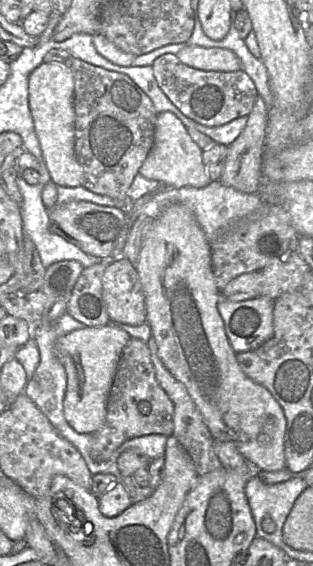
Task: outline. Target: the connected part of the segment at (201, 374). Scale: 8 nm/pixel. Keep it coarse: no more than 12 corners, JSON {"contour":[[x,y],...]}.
{"contour":[[185,205],[135,265],[157,355],[214,441],[285,469],[287,422],[238,365]]}

